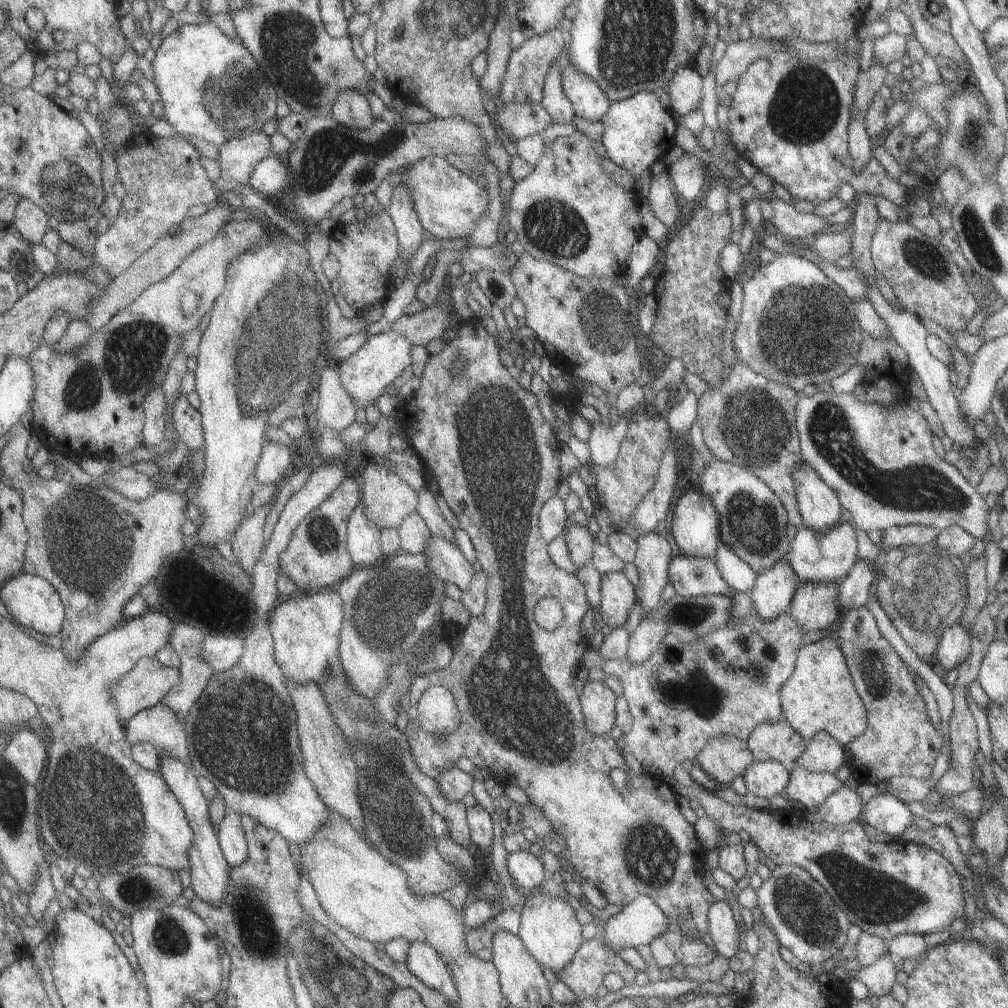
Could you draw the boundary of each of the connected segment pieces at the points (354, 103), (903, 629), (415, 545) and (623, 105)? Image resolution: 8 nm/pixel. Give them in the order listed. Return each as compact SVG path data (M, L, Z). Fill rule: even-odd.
M343 91L334 107L333 117L355 129L369 129L378 120L372 103L362 91Z
M977 539L976 544L962 557L952 556L934 542L879 552L874 563L876 597L904 642L923 661L932 662L943 632L958 622L966 608L964 571L971 558L984 555L985 544L982 539Z
M418 511L410 515L399 529L404 550L415 555L426 553L430 541L435 536L427 520Z
M640 91L630 98L614 101L600 121L604 125L602 144L606 156L632 173L635 180L656 161L663 160L675 146L674 131L678 119L662 107L659 92Z

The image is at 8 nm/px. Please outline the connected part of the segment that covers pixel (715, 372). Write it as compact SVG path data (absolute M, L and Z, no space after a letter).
M696 207L695 214L664 248L664 270L655 279L653 294L658 304L650 341L672 359L680 359L686 372L704 379L708 388L717 387L731 368L722 362L723 331L727 309L718 302L722 292L729 291L728 279L719 265L720 252L731 242L730 210L714 214L706 207Z

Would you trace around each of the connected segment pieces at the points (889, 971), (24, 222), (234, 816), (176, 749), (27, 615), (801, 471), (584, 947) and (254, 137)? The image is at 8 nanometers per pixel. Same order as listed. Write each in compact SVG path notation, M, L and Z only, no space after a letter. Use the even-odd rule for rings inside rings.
M884 953L878 960L855 972L854 978L865 984L870 994L880 998L891 992L892 984L895 982L897 971L894 961L889 953Z
M22 199L12 228L33 244L42 245L50 232L48 213L32 199Z
M230 811L218 829L218 834L223 851L232 868L248 860L250 840L243 825L243 816L240 813Z
M164 701L130 719L126 724L126 735L132 744L150 740L166 754L194 765L186 721Z
M22 572L4 584L1 593L10 609L11 617L18 624L33 628L47 636L63 632L68 618L67 608L62 600L61 592L47 578L34 573Z
M803 460L793 470L793 481L804 527L822 532L843 520L838 496Z
M598 937L591 940L584 940L574 953L572 960L565 964L557 972L557 980L561 980L568 988L574 992L579 1001L585 998L596 998L596 992L603 985L604 977L608 973L618 973L626 982L627 990L632 990L635 987L634 980L636 970L626 963L618 953L611 951Z
M262 131L223 144L218 159L221 177L214 182L219 194L226 194L236 186L250 186L258 165L274 155L271 146L271 136Z

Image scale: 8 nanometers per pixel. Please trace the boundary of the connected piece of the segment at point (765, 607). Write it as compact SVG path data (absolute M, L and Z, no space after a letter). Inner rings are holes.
M784 560L761 572L750 590L753 608L764 620L789 610L799 585L798 575Z

